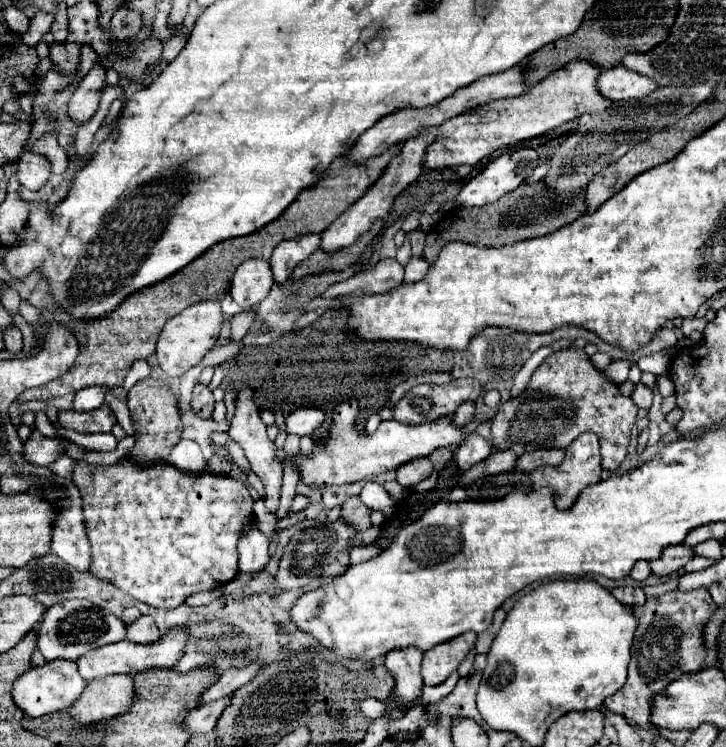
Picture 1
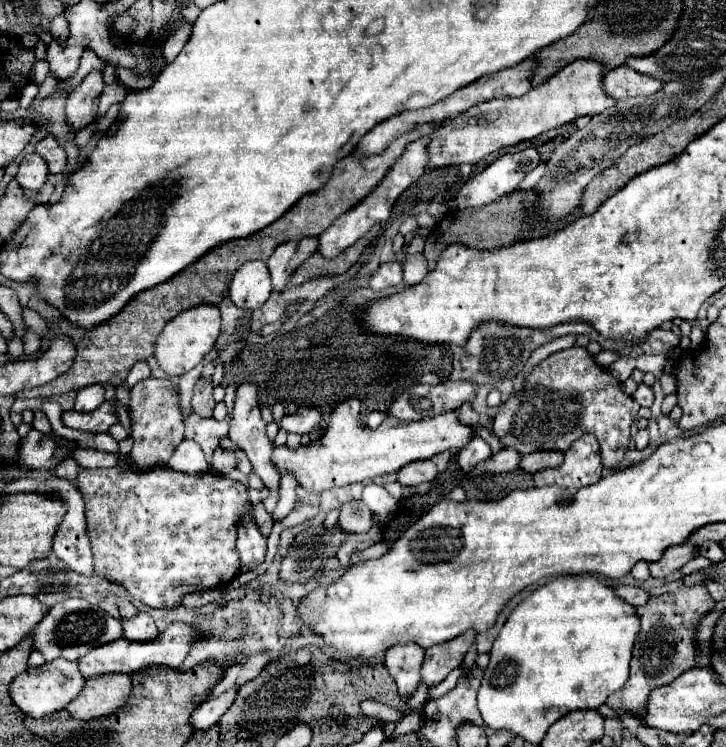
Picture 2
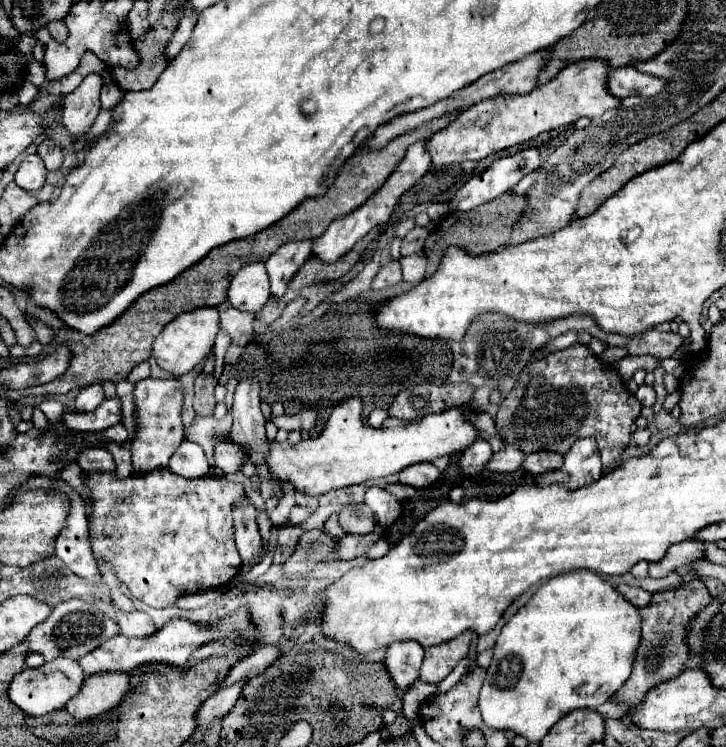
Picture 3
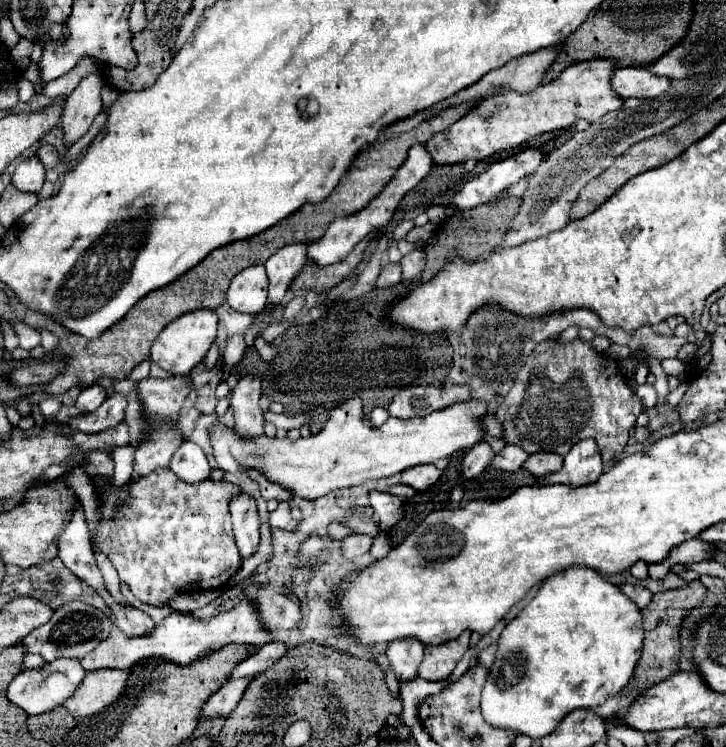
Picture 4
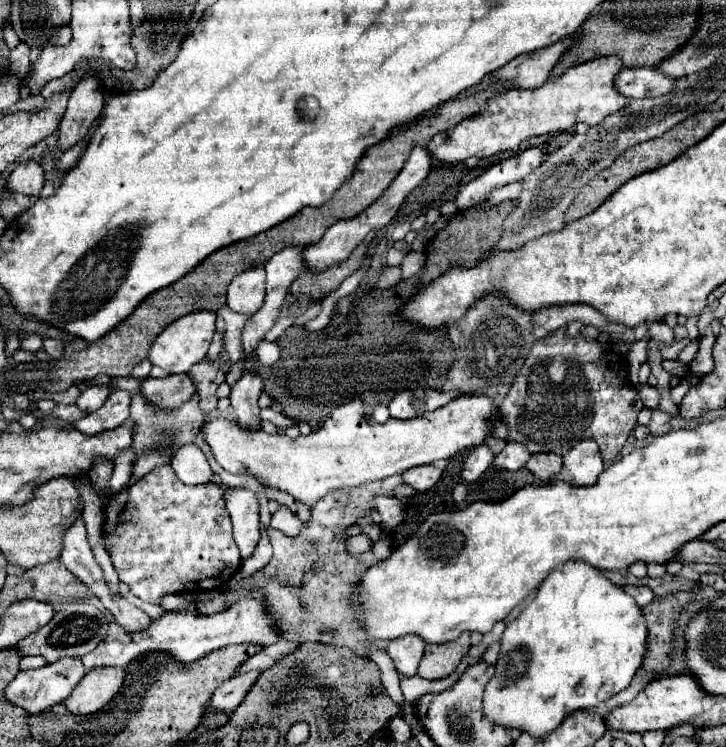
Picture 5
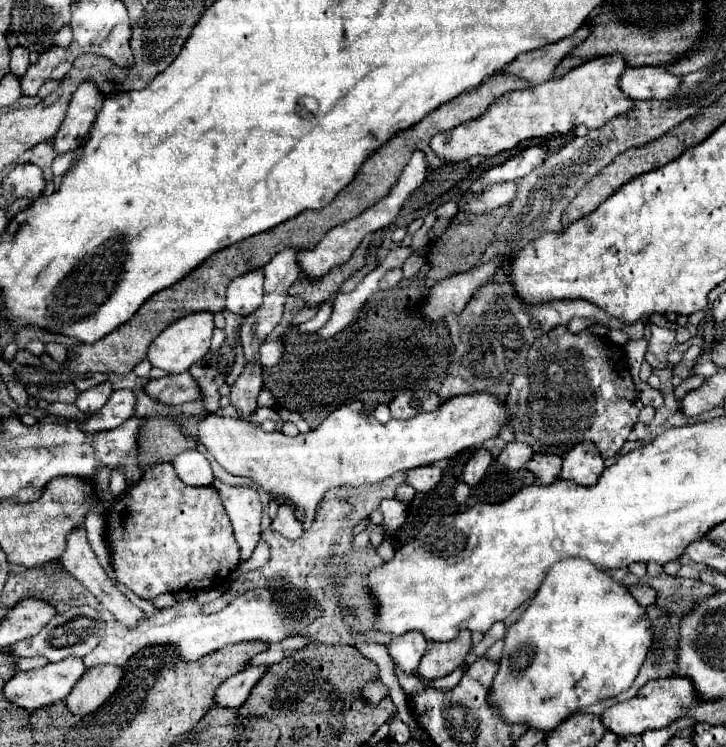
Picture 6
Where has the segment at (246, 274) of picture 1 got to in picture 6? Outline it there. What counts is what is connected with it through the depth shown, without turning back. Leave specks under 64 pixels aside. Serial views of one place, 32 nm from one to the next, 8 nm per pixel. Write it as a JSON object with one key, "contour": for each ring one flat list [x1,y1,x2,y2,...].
{"contour":[[250,270,242,276,236,276,226,294,226,308,234,314,248,316,260,308,264,298,264,270]]}

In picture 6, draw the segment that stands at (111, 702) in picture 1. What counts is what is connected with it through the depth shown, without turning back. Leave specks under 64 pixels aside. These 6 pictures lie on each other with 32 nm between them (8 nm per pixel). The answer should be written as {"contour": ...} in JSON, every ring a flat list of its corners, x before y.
{"contour":[[94,666,88,668,84,678,74,686,66,698,66,706,72,714,96,712,120,686,122,668,118,666]]}

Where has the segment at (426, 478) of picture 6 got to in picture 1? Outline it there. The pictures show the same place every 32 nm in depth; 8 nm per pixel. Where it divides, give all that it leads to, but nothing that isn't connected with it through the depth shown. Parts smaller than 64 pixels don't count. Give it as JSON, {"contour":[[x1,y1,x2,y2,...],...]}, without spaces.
{"contour":[[416,458,416,460,410,460,396,468,396,482,406,488,412,488,414,484,418,484,426,476,430,476,432,470,434,470,434,466,432,466,430,458]]}

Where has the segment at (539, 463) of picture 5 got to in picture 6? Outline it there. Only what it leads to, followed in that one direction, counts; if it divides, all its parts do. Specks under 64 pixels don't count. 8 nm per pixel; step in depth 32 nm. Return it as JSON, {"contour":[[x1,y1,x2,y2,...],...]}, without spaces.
{"contour":[[534,454,532,460,526,464,526,468,542,484,552,484,552,482,556,482,556,478,562,470,562,458,556,454]]}

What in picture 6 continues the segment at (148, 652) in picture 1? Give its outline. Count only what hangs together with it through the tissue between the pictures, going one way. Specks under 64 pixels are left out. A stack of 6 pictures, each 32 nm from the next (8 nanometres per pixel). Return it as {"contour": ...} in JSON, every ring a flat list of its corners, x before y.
{"contour":[[268,586,240,594,232,604,228,604,224,610,216,614,202,614,202,610,196,608,194,600,182,600,172,608,162,608,158,614,148,616,144,620,144,626,138,626,136,630,124,630,120,624,110,624,110,636,104,636,100,644,90,654,84,656,84,664,86,668,100,664,124,666,136,652,148,646,170,646,180,654,182,660,194,662,214,650,224,648,226,644,238,644,250,640,258,640,264,644,280,642,288,638,288,626,284,626,282,622,284,618,280,618,278,612,280,606,276,606,274,594]]}

